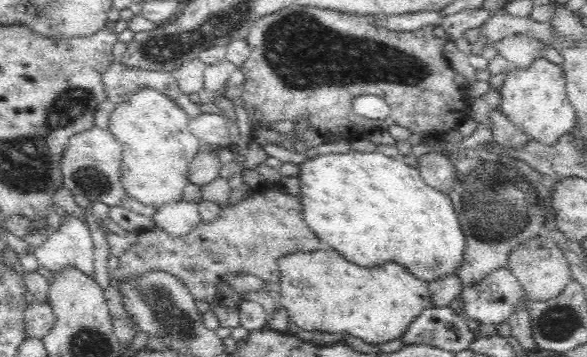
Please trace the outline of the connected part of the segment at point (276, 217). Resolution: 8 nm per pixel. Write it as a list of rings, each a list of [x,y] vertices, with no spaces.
[[[278,183],[268,184],[257,190],[251,190],[250,195],[233,205],[221,205],[218,217],[211,222],[198,223],[194,231],[188,235],[170,235],[159,227],[141,231],[126,253],[119,257],[119,265],[112,270],[112,281],[120,281],[130,277],[136,279],[148,271],[166,271],[180,278],[196,301],[210,303],[217,296],[220,282],[227,281],[228,274],[253,273],[260,276],[264,282],[276,287],[280,281],[277,260],[288,254],[309,252],[320,249],[318,236],[309,229],[302,215],[302,202],[295,195],[286,194]]]

